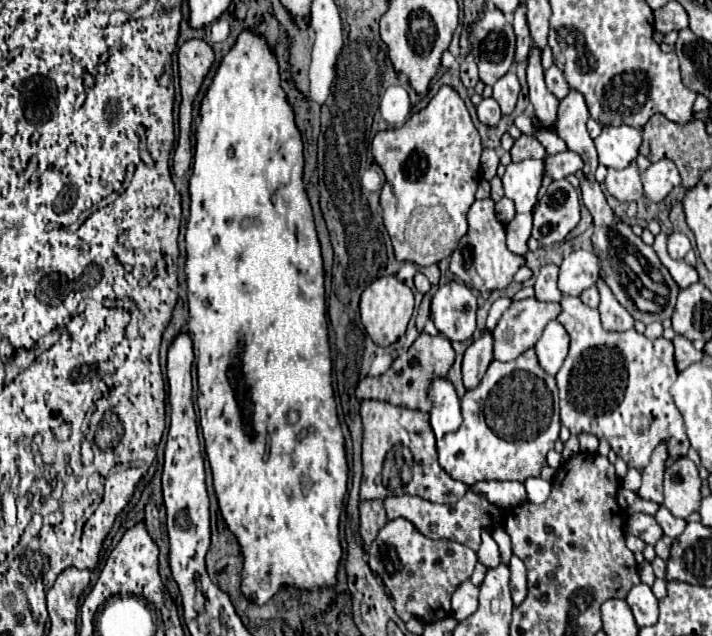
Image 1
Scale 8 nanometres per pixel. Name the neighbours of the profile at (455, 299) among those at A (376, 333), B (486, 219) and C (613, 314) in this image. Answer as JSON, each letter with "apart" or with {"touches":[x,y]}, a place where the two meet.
{"A":"apart","B":{"touches":[466,285]},"C":"apart"}

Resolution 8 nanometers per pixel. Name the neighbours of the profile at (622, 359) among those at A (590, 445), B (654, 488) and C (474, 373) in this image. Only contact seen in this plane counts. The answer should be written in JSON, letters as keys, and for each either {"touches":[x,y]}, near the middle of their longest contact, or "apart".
{"A":{"touches":[585,432]},"B":{"touches":[655,448]},"C":"apart"}

